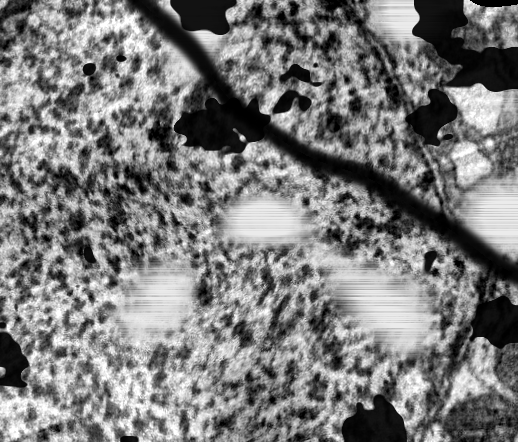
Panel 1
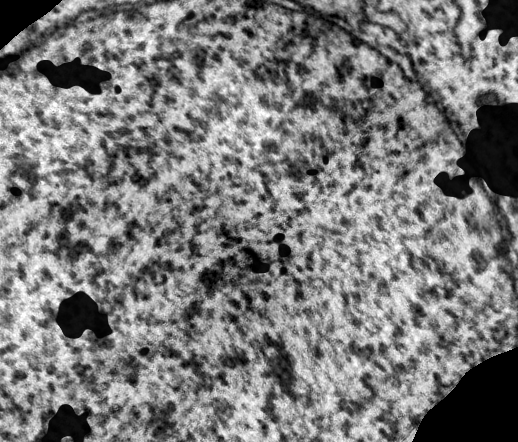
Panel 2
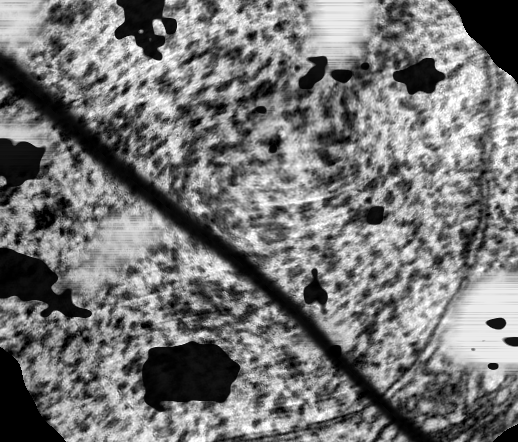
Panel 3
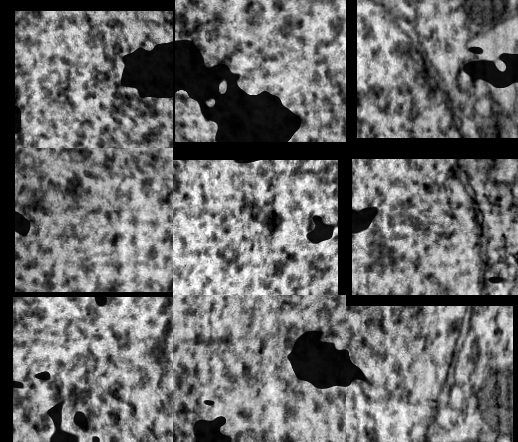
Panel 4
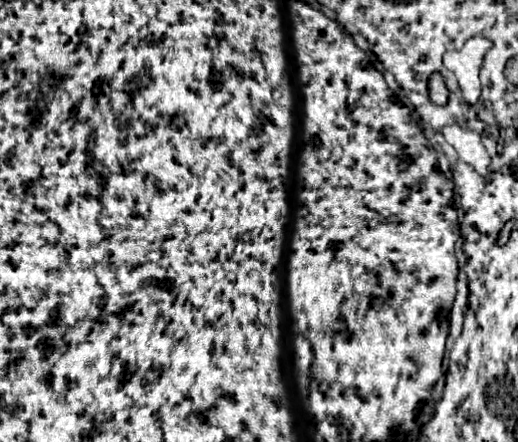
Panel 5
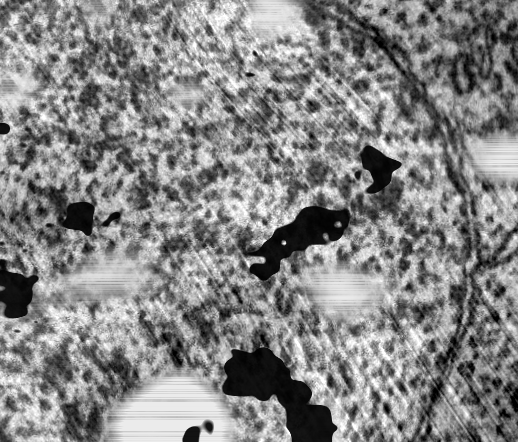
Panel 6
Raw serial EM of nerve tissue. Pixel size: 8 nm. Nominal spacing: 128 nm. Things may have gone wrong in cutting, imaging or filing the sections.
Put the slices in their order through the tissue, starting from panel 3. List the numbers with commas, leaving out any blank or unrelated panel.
3, 1, 4, 5, 6, 2

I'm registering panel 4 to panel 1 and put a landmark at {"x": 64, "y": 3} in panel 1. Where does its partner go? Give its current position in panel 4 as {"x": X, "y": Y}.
{"x": 55, "y": 38}

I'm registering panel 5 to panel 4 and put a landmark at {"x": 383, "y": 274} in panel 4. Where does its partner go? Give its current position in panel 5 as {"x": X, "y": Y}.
{"x": 348, "y": 254}

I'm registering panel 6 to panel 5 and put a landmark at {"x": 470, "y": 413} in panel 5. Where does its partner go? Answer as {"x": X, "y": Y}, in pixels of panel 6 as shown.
{"x": 474, "y": 385}

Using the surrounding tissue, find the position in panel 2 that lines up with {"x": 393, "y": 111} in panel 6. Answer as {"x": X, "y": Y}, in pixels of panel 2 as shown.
{"x": 284, "y": 36}

